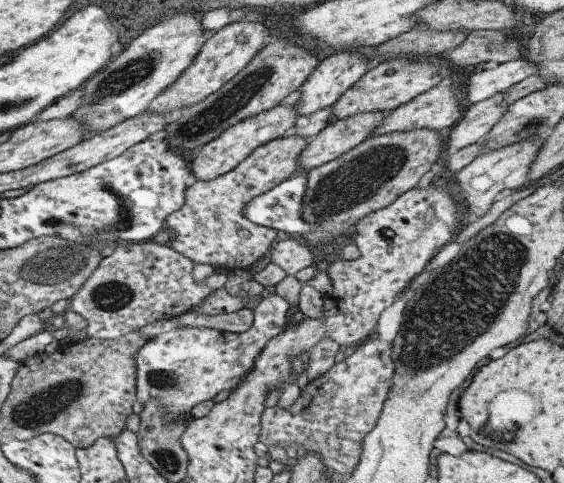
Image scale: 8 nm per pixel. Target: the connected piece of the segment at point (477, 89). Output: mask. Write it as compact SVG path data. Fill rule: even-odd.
M526 58L498 63L498 66L486 70L477 70L466 82L464 94L473 105L501 93L513 84L532 76L537 71L537 64Z

